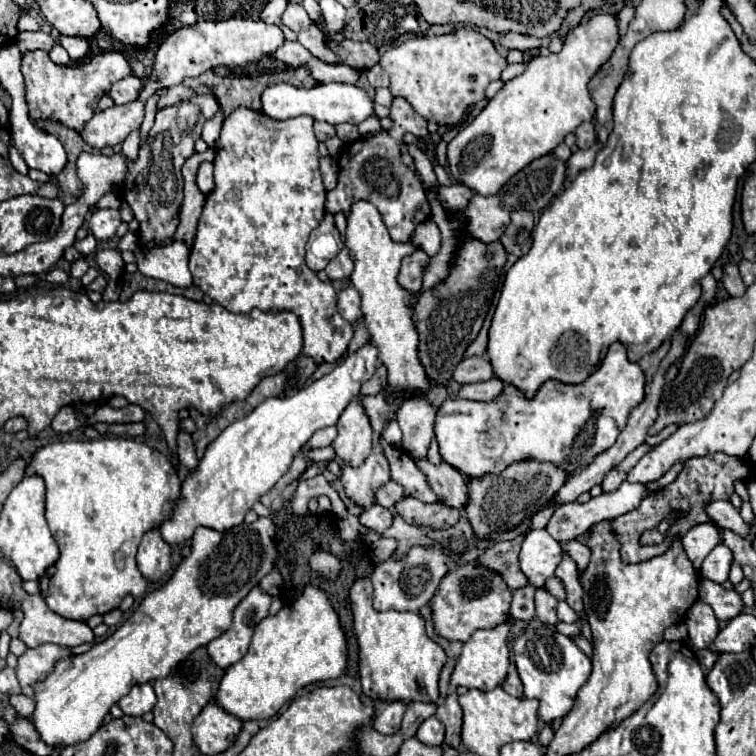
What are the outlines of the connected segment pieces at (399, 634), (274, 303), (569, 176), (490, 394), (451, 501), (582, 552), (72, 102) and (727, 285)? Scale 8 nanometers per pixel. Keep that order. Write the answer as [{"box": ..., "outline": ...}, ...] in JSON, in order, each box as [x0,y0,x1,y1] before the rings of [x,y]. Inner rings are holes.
[{"box":[350,577,446,703],"outline":[[[368,577],[354,581],[350,601],[360,647],[362,691],[372,699],[402,699],[406,703],[438,701],[438,675],[446,663],[446,653],[426,635],[426,619],[412,611],[376,611],[372,607],[372,581]]]},{"box":[190,109,352,363],"outline":[[[234,109],[222,125],[220,137],[216,141],[216,159],[214,159],[214,191],[208,193],[204,209],[202,209],[202,217],[198,223],[198,233],[196,233],[196,241],[192,245],[190,251],[190,273],[194,277],[194,285],[200,287],[206,295],[210,295],[216,303],[220,303],[224,309],[232,311],[232,313],[250,313],[254,307],[262,309],[262,311],[292,311],[302,325],[304,331],[304,355],[310,355],[316,363],[330,363],[336,361],[348,347],[350,339],[352,339],[352,325],[342,319],[336,311],[336,291],[332,285],[320,281],[316,277],[314,271],[308,269],[308,265],[304,263],[304,247],[306,247],[306,239],[310,235],[312,229],[316,229],[324,217],[324,205],[326,205],[326,189],[322,183],[322,173],[320,173],[320,153],[318,153],[318,139],[312,133],[312,117],[294,117],[294,119],[286,119],[286,121],[276,121],[270,119],[268,115],[264,115],[262,111],[252,111],[252,109]]]},{"box":[566,145,598,181],"outline":[[[592,145],[586,151],[576,151],[568,161],[566,161],[566,181],[572,181],[582,169],[594,165],[594,157],[598,153],[598,145]]]},{"box":[458,377,504,401],"outline":[[[498,377],[482,383],[472,383],[472,385],[462,385],[458,397],[460,399],[472,399],[472,401],[492,401],[504,391],[504,381]]]},{"box":[416,457,468,509],"outline":[[[426,457],[416,459],[416,465],[424,471],[432,491],[450,507],[458,507],[462,509],[468,495],[466,495],[466,483],[464,483],[464,475],[454,469],[452,465],[448,465],[446,461],[442,461],[440,465],[430,463]]]},{"box":[560,541,590,571],"outline":[[[562,541],[560,547],[576,561],[578,571],[584,571],[584,567],[586,567],[588,561],[590,561],[590,549],[588,549],[586,545],[578,543],[578,541]]]},{"box":[22,51,130,131],"outline":[[[32,51],[22,57],[22,75],[26,81],[26,103],[32,119],[54,119],[62,125],[82,131],[92,117],[98,99],[110,89],[114,81],[128,77],[130,65],[122,53],[100,53],[82,65],[54,65],[46,51]]]},{"box":[722,265,746,297],"outline":[[[726,265],[726,267],[724,267],[722,283],[724,283],[724,289],[726,289],[732,297],[740,297],[740,295],[746,293],[746,285],[744,285],[744,281],[742,281],[736,265]]]}]

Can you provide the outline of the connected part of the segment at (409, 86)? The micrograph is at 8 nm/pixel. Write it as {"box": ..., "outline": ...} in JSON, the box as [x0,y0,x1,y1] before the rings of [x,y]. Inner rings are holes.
{"box":[380,27,508,125],"outline":[[[462,27],[446,35],[416,35],[402,45],[388,49],[380,59],[380,65],[390,75],[390,93],[394,97],[404,97],[428,123],[456,125],[468,107],[484,99],[488,83],[500,79],[500,73],[508,63],[488,37]]]}

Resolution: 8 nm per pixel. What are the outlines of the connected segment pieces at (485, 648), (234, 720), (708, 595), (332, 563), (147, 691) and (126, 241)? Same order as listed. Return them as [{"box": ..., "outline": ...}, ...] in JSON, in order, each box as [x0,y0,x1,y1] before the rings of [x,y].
[{"box":[450,623,510,691],"outline":[[[508,623],[498,625],[494,629],[474,631],[472,637],[464,643],[462,653],[460,653],[460,657],[452,669],[450,687],[464,685],[468,689],[482,689],[482,691],[498,687],[504,681],[504,677],[508,673],[508,665],[510,665],[510,651],[508,651],[508,643],[506,643],[508,631],[510,631]]]},{"box":[192,703,242,755],"outline":[[[208,703],[200,715],[194,719],[192,737],[200,753],[216,755],[228,749],[232,741],[238,737],[242,721],[230,713],[226,713],[218,703]]]},{"box":[700,579,744,621],"outline":[[[708,579],[700,581],[700,599],[706,601],[722,621],[730,621],[744,611],[744,601],[736,591],[722,589],[718,583]]]},{"box":[310,551,340,579],"outline":[[[316,551],[316,553],[312,555],[312,559],[310,559],[310,567],[312,567],[314,571],[318,571],[320,575],[328,577],[328,579],[336,579],[336,575],[338,575],[338,571],[340,571],[340,561],[338,561],[334,555],[330,555],[330,553]]]},{"box":[118,683,156,717],"outline":[[[142,683],[132,687],[132,691],[128,695],[124,695],[118,701],[118,707],[124,711],[124,715],[134,715],[140,717],[144,713],[148,713],[156,703],[156,695],[150,683]]]},{"box":[116,233,138,251],"outline":[[[126,233],[124,237],[118,239],[116,247],[118,247],[118,251],[134,251],[138,247],[138,237],[134,233]]]}]

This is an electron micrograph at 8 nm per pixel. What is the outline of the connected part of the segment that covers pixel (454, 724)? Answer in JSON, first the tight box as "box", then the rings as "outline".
{"box":[436,693,462,747],"outline":[[[450,693],[442,705],[438,705],[436,717],[444,723],[446,727],[446,743],[450,747],[458,747],[460,745],[460,733],[462,733],[462,709],[458,703],[458,695]]]}

